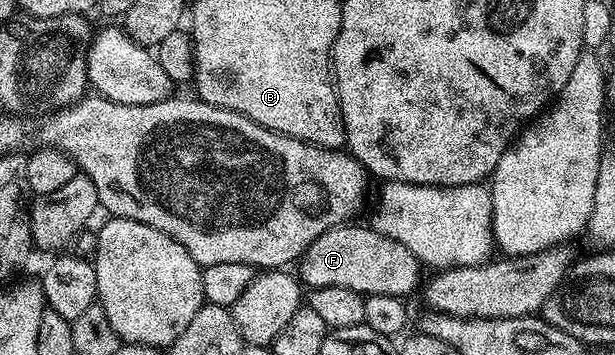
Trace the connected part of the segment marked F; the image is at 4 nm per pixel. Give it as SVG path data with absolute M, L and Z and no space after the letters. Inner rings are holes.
M354 225L334 226L324 236L312 240L297 263L297 277L310 288L352 288L352 292L363 296L405 299L419 285L418 258L404 244L396 244L396 240L384 236L373 225Z

